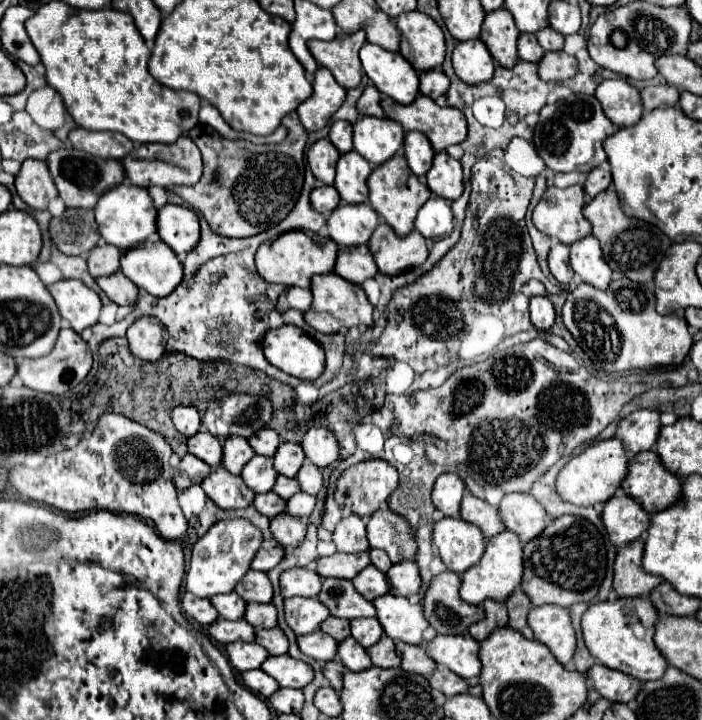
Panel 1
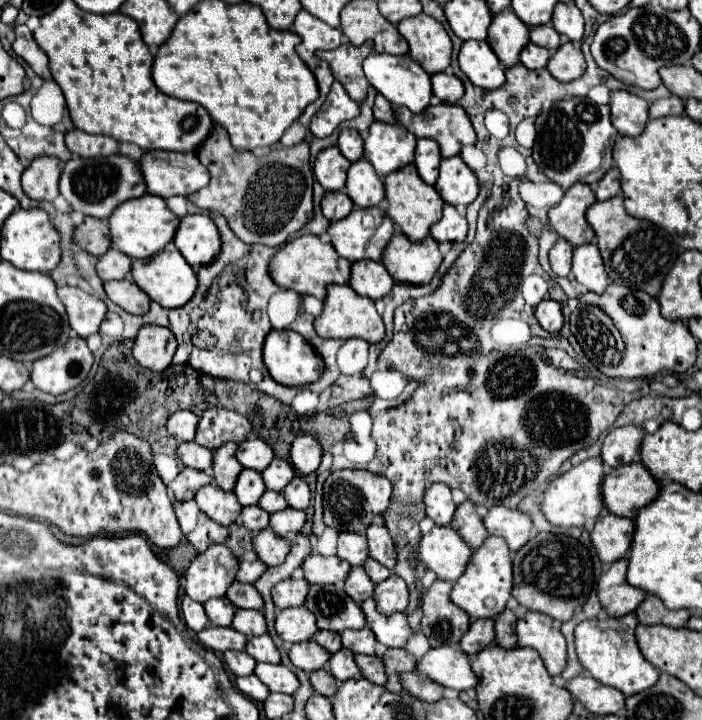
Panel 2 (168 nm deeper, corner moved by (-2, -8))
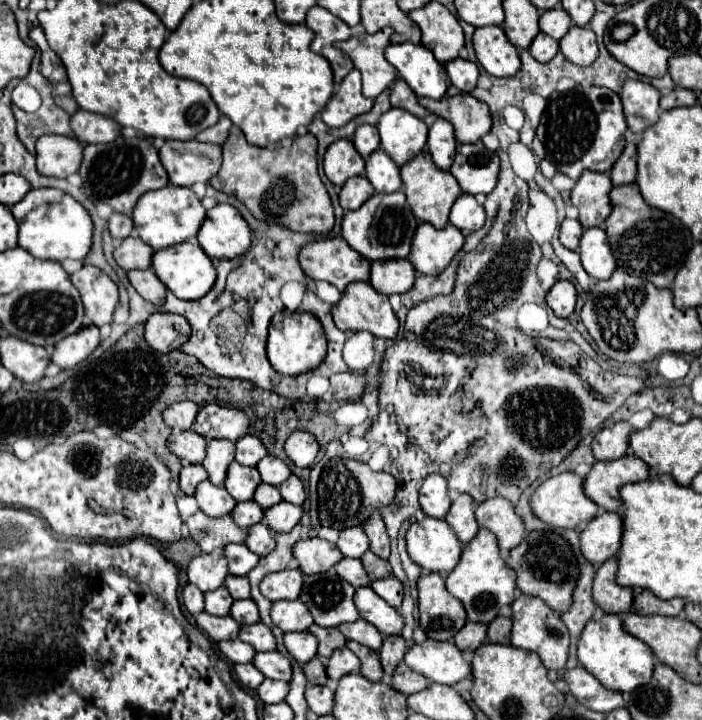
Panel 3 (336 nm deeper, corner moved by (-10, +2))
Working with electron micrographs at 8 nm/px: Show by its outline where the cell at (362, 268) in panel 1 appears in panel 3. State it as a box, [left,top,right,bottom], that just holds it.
[370,260,416,294]

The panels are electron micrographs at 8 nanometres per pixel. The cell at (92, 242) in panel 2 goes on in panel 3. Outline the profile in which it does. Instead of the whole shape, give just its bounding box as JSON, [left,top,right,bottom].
[108,212,134,242]

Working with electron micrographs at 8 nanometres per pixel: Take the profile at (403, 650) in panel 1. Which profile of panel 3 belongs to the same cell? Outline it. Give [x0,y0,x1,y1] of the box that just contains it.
[378,636,414,682]

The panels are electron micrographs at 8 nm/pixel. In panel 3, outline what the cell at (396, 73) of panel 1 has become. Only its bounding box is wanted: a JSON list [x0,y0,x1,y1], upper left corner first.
[386,42,448,100]

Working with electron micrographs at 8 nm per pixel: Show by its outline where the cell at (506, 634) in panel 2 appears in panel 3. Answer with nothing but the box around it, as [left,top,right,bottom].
[486,616,512,644]

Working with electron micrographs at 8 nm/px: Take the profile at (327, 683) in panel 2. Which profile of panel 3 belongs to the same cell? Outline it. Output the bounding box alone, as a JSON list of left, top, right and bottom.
[302,658,328,684]

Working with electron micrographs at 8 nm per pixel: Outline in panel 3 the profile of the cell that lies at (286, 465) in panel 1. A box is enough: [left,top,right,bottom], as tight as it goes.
[256,456,290,486]

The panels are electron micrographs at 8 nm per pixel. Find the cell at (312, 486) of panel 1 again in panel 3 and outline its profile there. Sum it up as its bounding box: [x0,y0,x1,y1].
[280,476,306,506]

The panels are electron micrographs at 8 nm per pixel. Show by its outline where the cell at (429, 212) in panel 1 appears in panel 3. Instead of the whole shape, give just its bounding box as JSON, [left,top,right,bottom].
[450,194,486,232]

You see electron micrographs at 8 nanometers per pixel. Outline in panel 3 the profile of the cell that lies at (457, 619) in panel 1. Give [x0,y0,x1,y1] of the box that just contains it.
[418,572,466,640]

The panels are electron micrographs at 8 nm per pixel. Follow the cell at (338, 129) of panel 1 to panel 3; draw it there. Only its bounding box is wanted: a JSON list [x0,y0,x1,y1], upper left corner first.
[354,124,380,160]

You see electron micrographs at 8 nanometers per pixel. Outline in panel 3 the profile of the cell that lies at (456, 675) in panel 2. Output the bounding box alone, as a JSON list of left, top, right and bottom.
[404,640,470,686]

